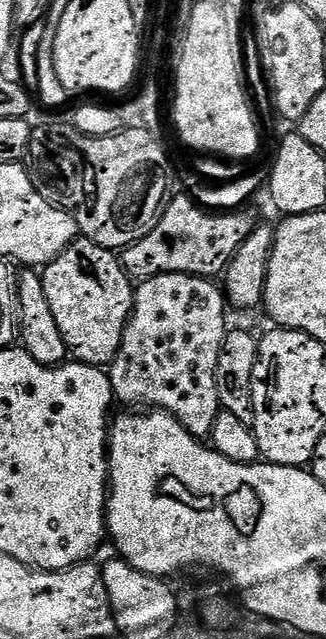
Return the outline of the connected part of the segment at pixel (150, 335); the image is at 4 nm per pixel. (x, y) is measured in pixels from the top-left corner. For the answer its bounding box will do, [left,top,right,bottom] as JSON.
[107,274,227,438]

